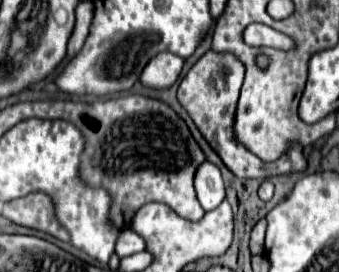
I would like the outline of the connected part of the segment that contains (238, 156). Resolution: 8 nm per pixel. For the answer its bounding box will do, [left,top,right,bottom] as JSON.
[178,51,308,179]

